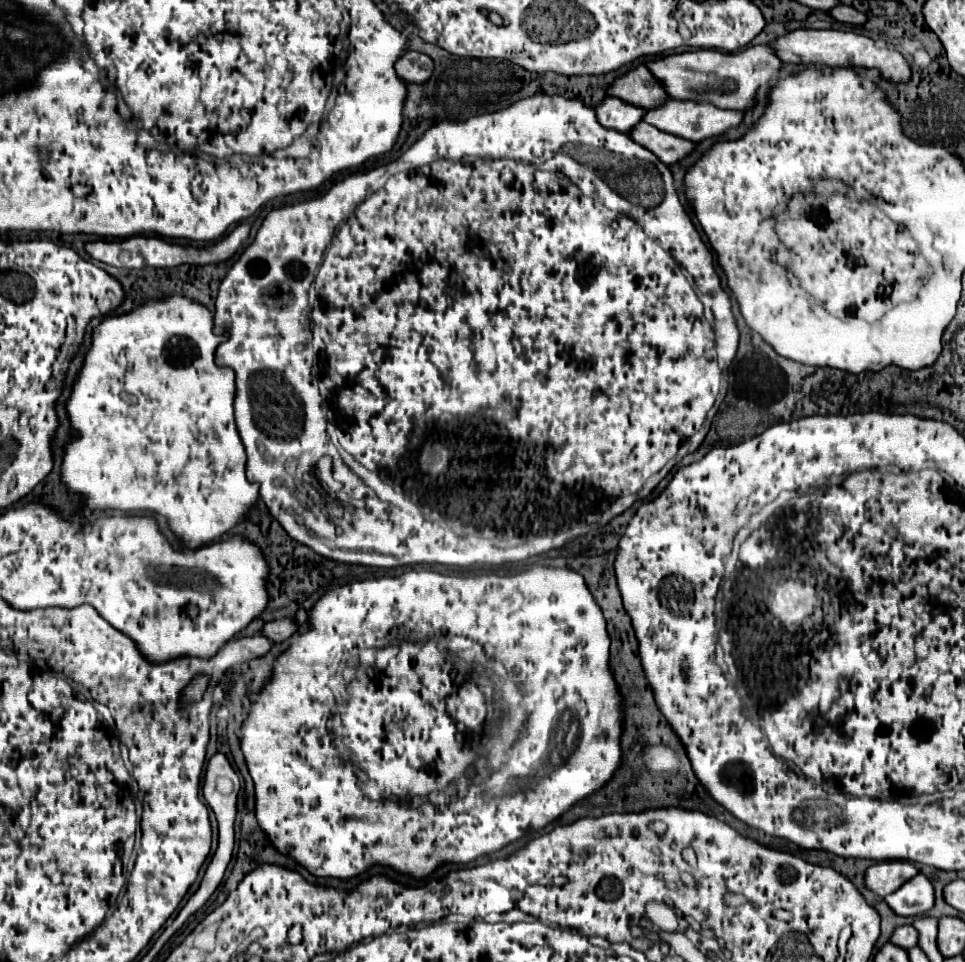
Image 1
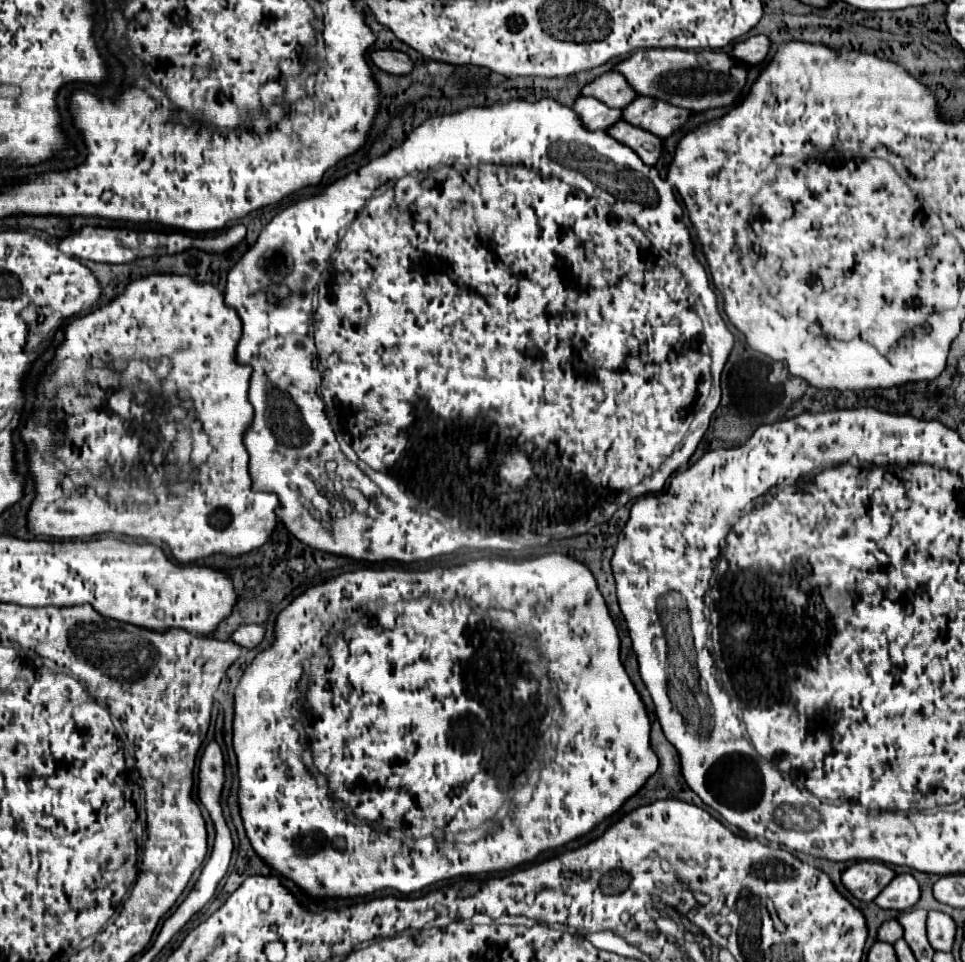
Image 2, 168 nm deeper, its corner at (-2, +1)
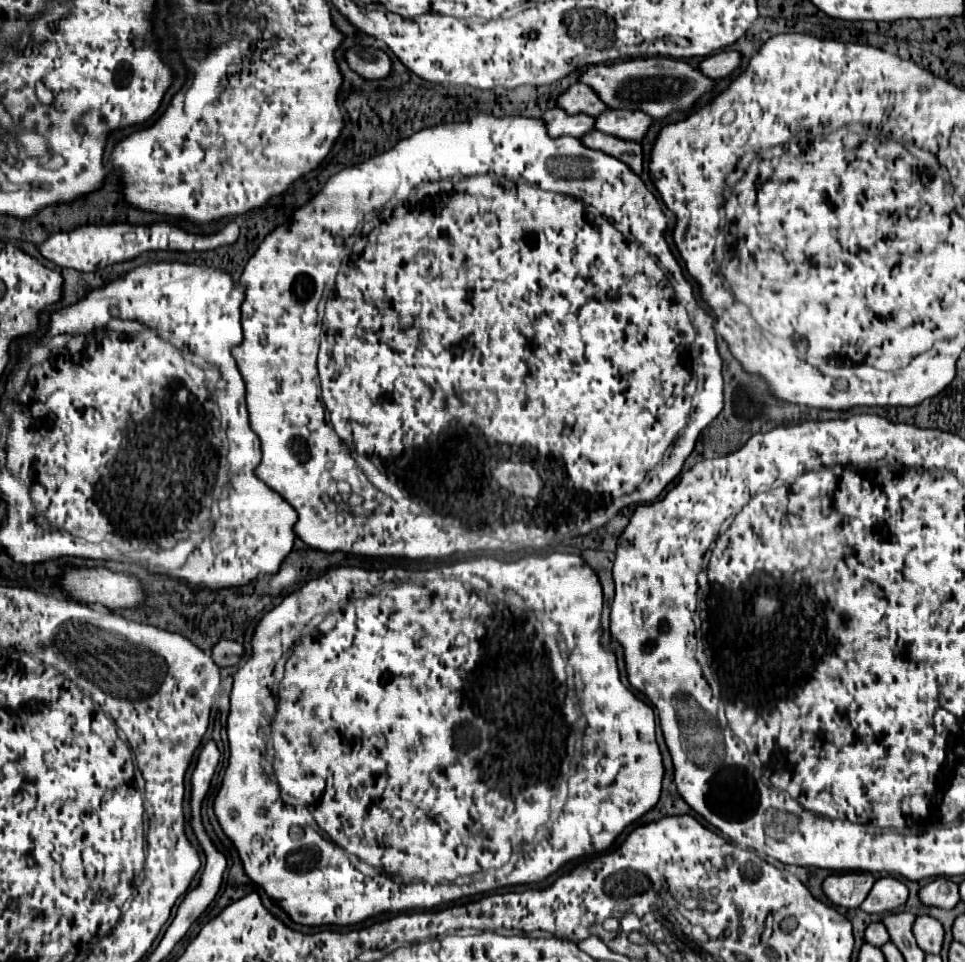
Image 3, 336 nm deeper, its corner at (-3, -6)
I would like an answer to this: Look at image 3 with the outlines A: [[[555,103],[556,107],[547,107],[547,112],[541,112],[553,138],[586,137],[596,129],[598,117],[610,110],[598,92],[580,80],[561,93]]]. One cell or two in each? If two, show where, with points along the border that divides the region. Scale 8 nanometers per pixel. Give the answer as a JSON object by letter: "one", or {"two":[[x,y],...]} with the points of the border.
{"A":{"two":[[557,106],[562,107],[569,113],[587,113],[596,120]]}}

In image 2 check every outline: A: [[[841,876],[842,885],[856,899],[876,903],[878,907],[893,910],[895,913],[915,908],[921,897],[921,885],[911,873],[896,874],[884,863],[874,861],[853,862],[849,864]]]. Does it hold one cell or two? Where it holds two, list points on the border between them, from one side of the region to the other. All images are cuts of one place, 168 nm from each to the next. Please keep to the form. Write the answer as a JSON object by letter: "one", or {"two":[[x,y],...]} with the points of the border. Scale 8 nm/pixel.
{"A":{"two":[[896,874],[872,899],[873,901]]}}

